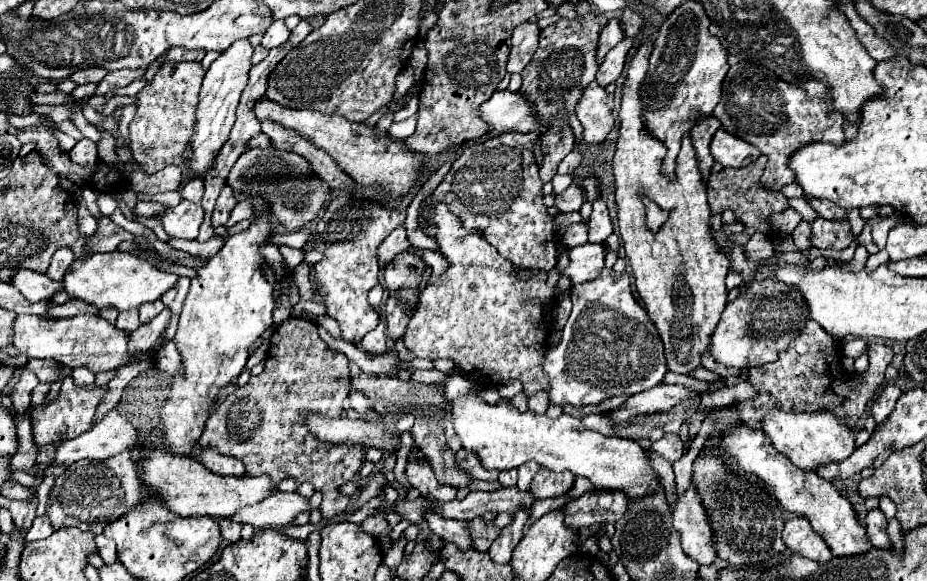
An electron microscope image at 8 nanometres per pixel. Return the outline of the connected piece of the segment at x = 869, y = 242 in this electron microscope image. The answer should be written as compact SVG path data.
M866 223L858 236L858 242L863 245L870 254L875 254L879 252L879 249L873 242L871 231L872 227L870 227L870 223Z

